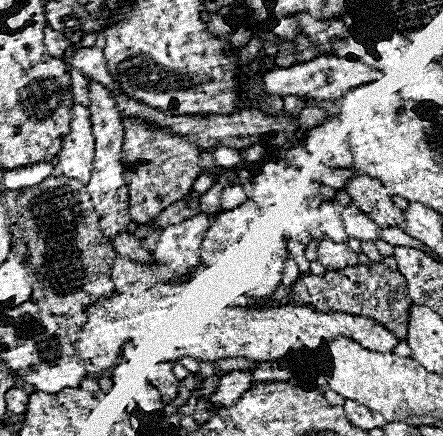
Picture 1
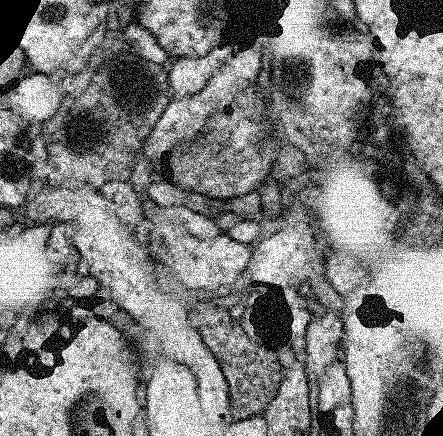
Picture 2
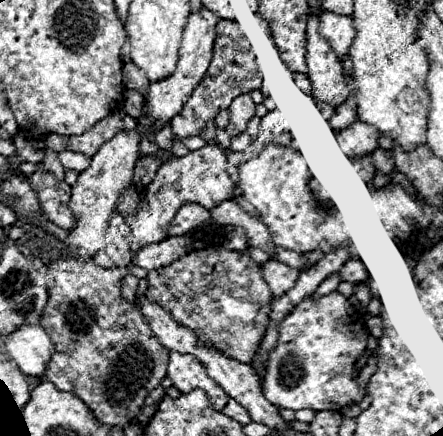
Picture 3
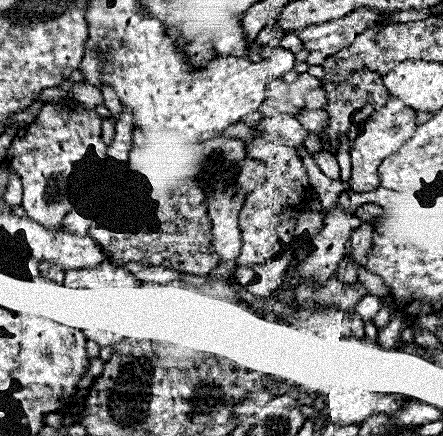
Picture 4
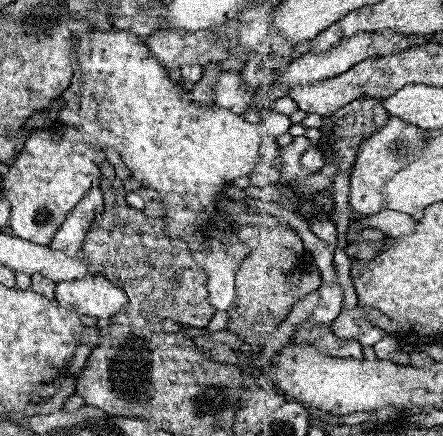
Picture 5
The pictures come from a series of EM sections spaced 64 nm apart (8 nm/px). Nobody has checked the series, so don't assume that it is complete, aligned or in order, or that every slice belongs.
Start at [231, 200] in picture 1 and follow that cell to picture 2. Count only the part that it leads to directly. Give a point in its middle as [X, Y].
[246, 230]

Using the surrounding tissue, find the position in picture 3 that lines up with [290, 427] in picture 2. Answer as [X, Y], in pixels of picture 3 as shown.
[285, 1]

